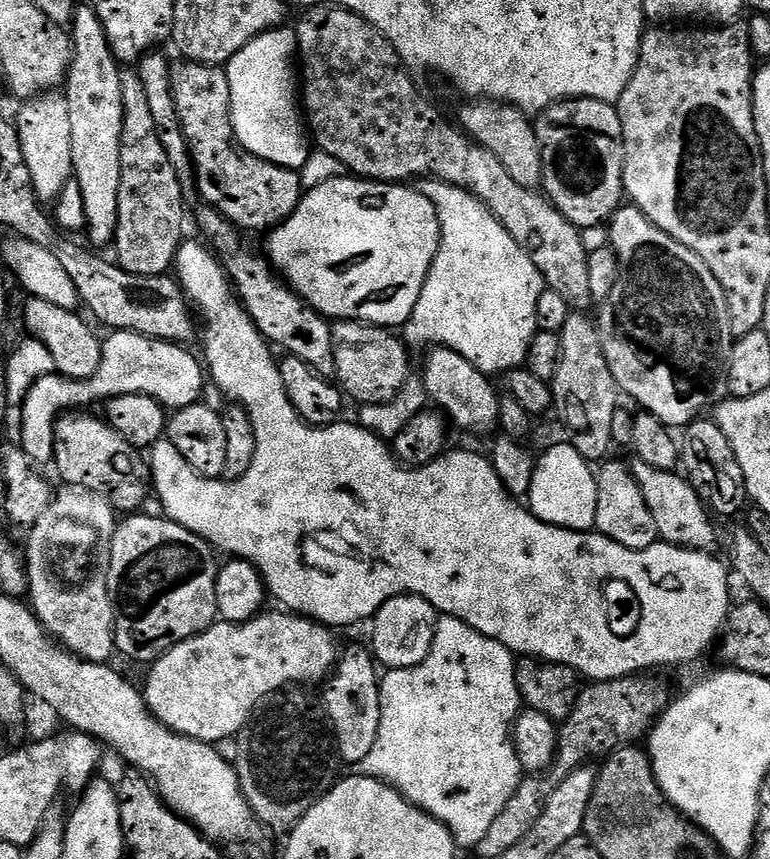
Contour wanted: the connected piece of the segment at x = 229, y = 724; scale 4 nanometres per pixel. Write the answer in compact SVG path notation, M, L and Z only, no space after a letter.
M276 610L280 612L268 611L261 611L260 615L252 620L211 624L201 636L195 636L186 642L178 642L178 646L174 646L168 652L163 652L149 667L152 669L148 672L148 681L142 684L144 700L148 703L148 710L152 713L153 718L165 724L171 732L177 732L186 738L194 738L195 740L202 741L204 744L216 746L219 745L219 740L229 739L228 741L231 741L239 736L244 727L248 725L252 713L261 707L268 697L275 696L277 692L289 686L312 686L315 680L321 679L320 681L323 681L336 667L338 648L336 652L336 640L332 637L335 635L325 625L317 624L315 620L309 620L307 616L293 614L287 610Z

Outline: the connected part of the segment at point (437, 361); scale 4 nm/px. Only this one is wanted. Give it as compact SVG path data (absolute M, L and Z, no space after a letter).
M433 347L424 364L422 375L423 391L437 409L443 410L453 425L466 431L488 432L497 427L500 419L501 393L491 384L485 373L478 371L473 364L466 362L462 354L449 348Z

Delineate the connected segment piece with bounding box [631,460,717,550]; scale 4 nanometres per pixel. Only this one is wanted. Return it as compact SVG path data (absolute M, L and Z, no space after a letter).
M636 460L631 465L634 478L642 490L642 498L646 498L646 506L650 506L650 514L654 514L657 537L665 544L675 544L678 548L691 548L693 550L712 550L716 544L716 524L717 521L710 515L700 495L693 490L692 483L689 482L679 471L658 470L654 466L646 466L646 462Z

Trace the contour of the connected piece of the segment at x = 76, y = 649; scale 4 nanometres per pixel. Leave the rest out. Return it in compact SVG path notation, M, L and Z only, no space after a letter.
M64 484L42 510L42 514L27 529L28 595L30 607L57 644L63 644L69 652L81 660L95 664L107 664L116 652L116 619L110 598L110 550L114 542L118 513L107 496L82 486Z

